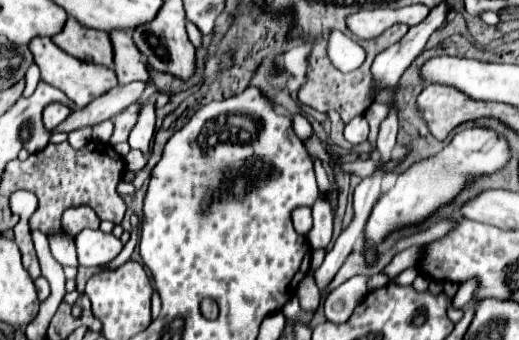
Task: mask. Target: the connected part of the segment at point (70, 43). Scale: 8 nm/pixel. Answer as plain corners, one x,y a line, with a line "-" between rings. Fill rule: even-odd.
74,18
66,20
66,26
58,34
54,34
52,42
60,46
64,52
86,62
104,64
104,66
110,66
114,62
112,60
114,52
108,32
90,30
88,26
74,22

